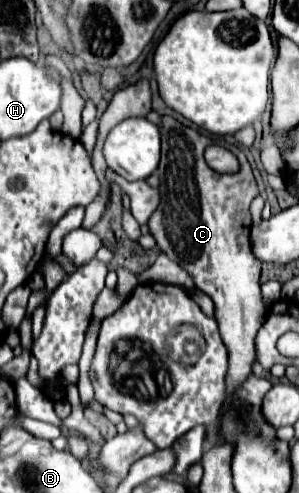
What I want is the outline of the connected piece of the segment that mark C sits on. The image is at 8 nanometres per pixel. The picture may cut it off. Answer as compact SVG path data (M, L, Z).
M163 116L163 122L161 122L161 164L159 164L159 170L157 170L157 172L159 172L159 178L161 178L161 184L159 184L161 204L159 204L159 208L155 210L155 214L151 216L151 220L149 220L149 228L151 228L153 238L157 240L157 246L161 248L161 252L165 252L165 254L167 254L173 262L177 262L179 266L183 266L183 268L193 276L197 288L199 288L201 292L205 292L207 296L211 296L211 300L215 302L215 320L217 320L217 324L219 324L221 338L223 338L223 342L225 342L225 346L227 346L227 350L229 350L229 370L227 370L227 380L225 380L225 382L227 382L227 396L225 396L225 402L223 402L223 406L221 406L221 410L225 410L225 406L229 406L229 398L233 398L233 394L237 392L237 382L245 382L245 378L249 378L249 374L253 374L253 362L255 362L255 358L257 358L257 354L255 354L255 334L257 334L257 330L259 330L259 328L263 326L263 322L265 322L267 308L265 308L265 304L263 304L263 300L261 300L261 288L259 288L261 262L253 256L253 252L251 252L251 242L249 242L249 230L251 230L249 204L251 204L251 200L259 194L257 182L255 182L255 178L253 178L253 172L251 172L251 166L249 166L245 154L243 154L237 146L231 146L231 152L233 152L233 154L237 156L237 160L239 160L239 170L237 170L235 174L219 174L219 172L211 170L211 168L207 166L205 158L203 158L205 148L211 146L211 144L213 144L211 138L199 134L197 130L193 132L191 128L183 126L181 122L177 122L177 120L171 118L171 116Z

